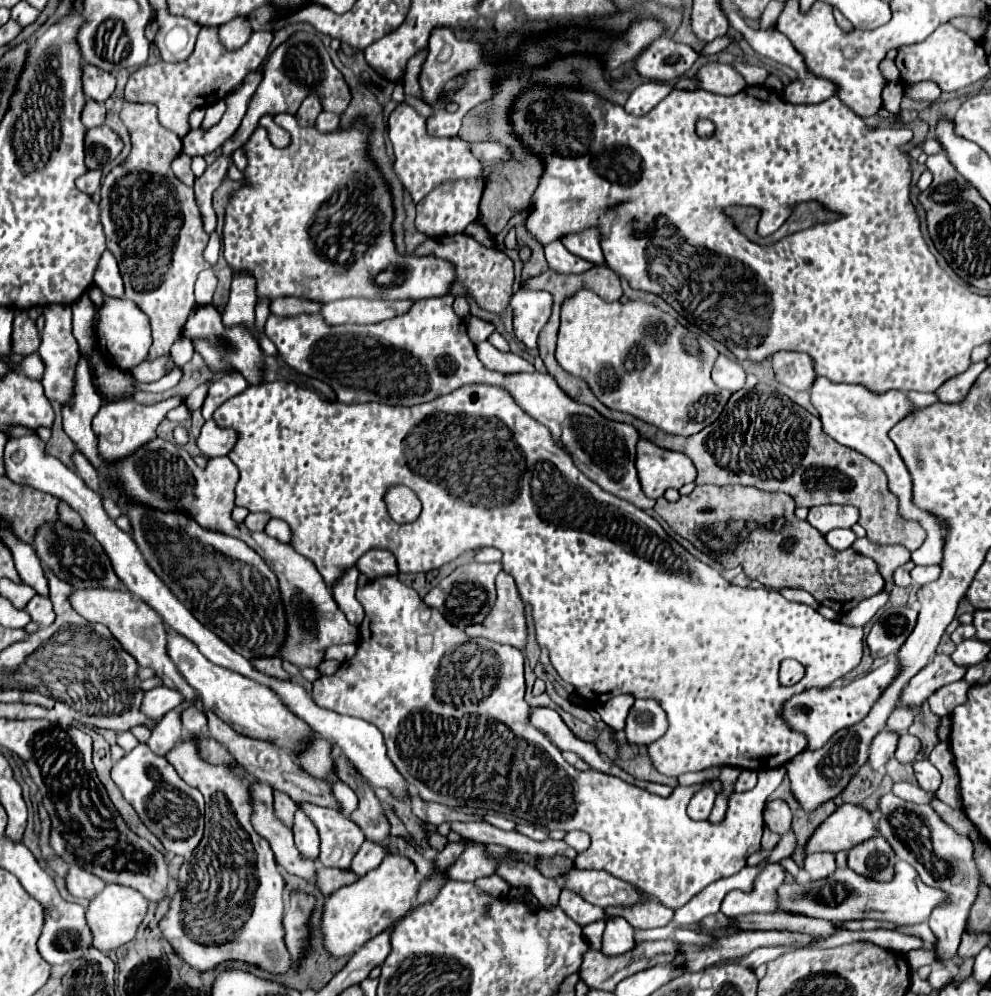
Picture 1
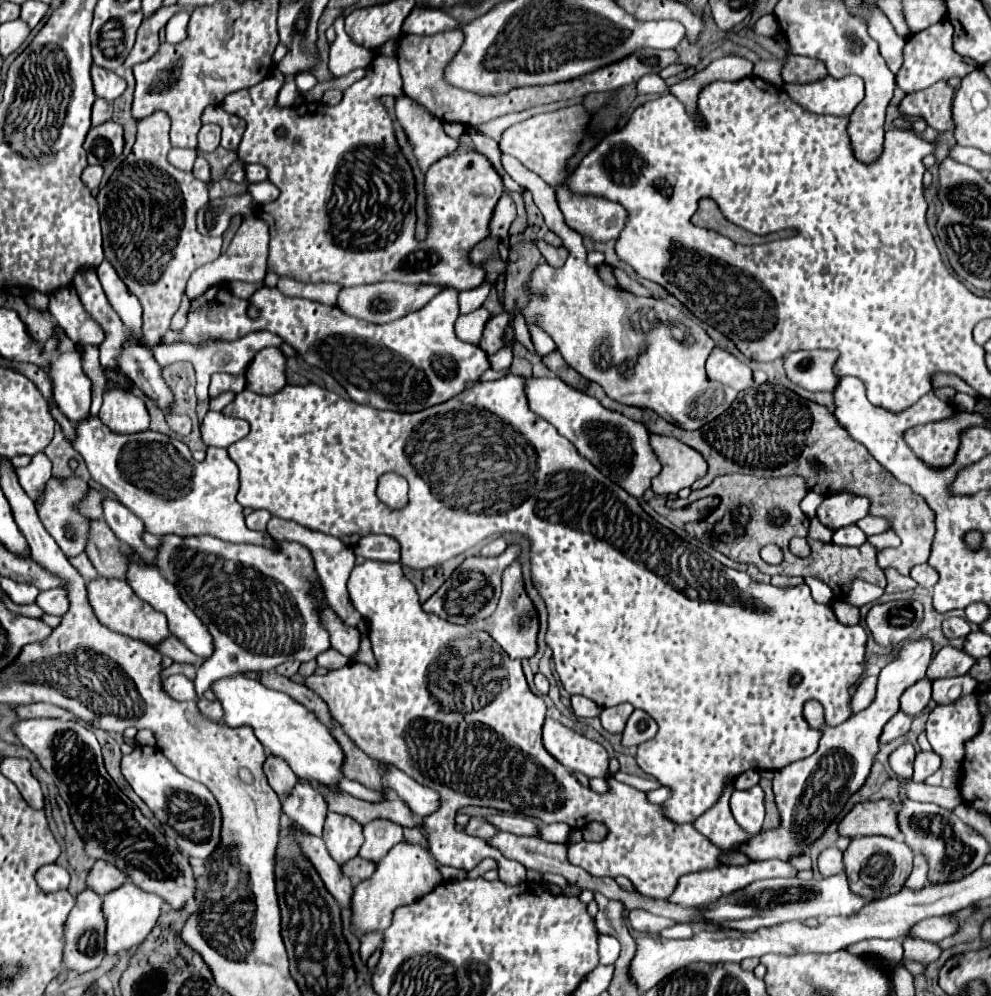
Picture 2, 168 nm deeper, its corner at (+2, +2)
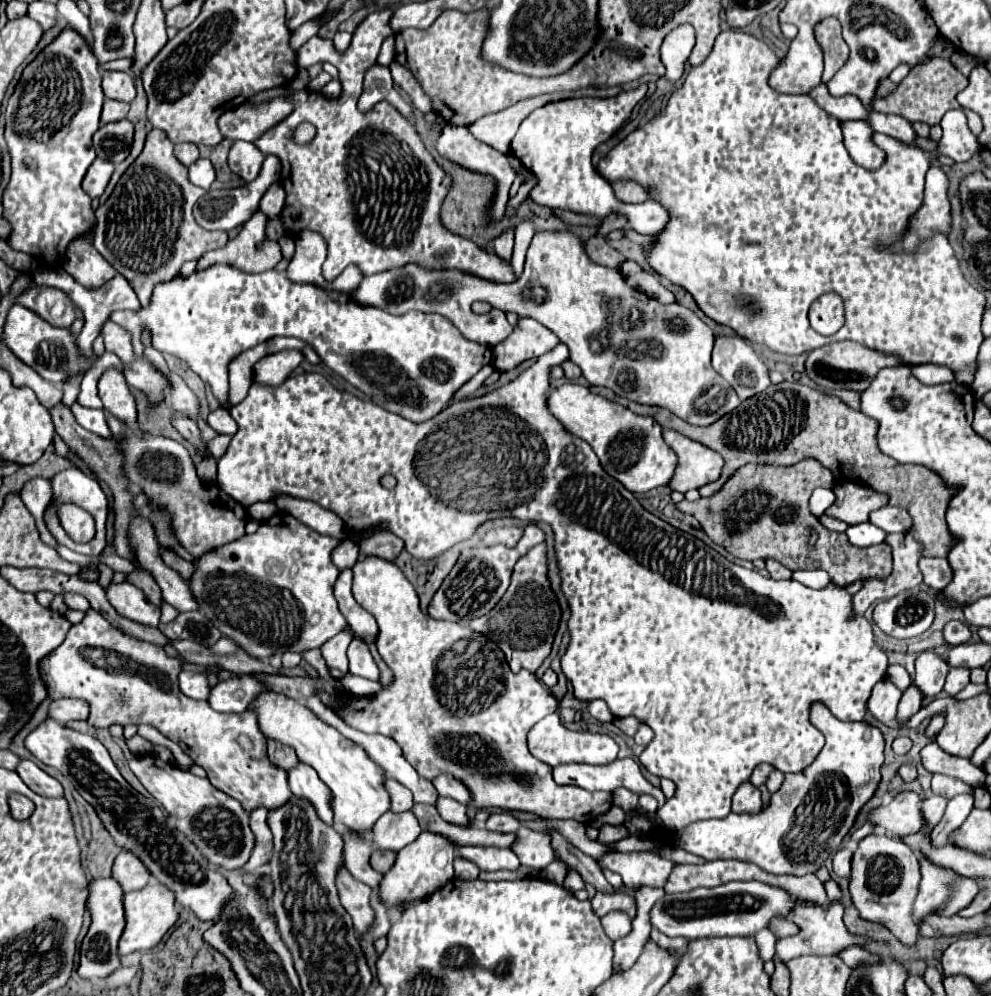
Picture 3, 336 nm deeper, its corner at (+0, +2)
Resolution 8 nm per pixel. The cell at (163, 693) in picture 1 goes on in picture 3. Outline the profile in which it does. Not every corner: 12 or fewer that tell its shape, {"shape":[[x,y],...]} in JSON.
{"shape":[[198,671],[180,673],[180,691],[192,699],[208,699],[210,685]]}

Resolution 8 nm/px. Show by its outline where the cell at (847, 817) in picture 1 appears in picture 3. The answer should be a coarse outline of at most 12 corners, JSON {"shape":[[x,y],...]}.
{"shape":[[898,793],[872,811],[870,821],[892,837],[926,827],[922,797]]}

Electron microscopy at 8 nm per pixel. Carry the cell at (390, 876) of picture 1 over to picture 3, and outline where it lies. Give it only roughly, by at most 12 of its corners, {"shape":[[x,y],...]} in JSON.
{"shape":[[422,831],[378,889],[388,909],[450,879],[456,843]]}

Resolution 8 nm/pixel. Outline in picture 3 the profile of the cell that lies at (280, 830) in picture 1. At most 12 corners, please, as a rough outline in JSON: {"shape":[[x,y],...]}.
{"shape":[[346,869],[338,873],[342,907],[366,937],[374,923],[370,887]]}

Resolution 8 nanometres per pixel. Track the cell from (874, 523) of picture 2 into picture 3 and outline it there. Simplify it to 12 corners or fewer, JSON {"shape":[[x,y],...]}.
{"shape":[[886,505],[870,523],[886,533],[910,531],[912,517],[904,507]]}

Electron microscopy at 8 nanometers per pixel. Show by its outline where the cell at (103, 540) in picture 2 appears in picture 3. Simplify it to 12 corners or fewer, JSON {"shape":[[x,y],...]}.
{"shape":[[134,571],[128,581],[144,591],[154,603],[162,605],[162,593],[148,571]]}

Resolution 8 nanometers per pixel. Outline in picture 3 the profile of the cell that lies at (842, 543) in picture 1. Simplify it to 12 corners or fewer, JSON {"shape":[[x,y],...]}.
{"shape":[[872,523],[852,525],[846,531],[858,547],[878,545],[886,531]]}

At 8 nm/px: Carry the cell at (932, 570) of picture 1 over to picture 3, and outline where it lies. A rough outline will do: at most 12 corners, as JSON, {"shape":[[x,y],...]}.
{"shape":[[922,557],[924,583],[942,591],[950,579],[948,559]]}

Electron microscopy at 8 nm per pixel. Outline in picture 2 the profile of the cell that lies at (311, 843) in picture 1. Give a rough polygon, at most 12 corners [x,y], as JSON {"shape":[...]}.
{"shape":[[298,783],[282,801],[306,833],[320,837],[328,809],[312,785]]}

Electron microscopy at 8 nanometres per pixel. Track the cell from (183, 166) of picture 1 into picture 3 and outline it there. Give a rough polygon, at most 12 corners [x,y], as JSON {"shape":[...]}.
{"shape":[[178,143],[174,155],[188,167],[200,153],[192,143]]}

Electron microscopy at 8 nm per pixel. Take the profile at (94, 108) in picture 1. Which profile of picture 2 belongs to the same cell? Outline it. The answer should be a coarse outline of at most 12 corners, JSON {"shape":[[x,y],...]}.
{"shape":[[96,99],[92,107],[92,127],[112,117],[112,105]]}

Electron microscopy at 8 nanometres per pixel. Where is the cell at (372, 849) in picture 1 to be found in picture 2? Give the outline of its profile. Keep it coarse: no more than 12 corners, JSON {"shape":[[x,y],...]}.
{"shape":[[392,821],[364,825],[360,857],[380,861],[404,839]]}

